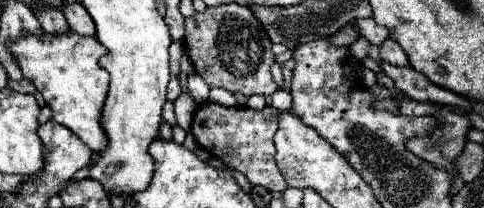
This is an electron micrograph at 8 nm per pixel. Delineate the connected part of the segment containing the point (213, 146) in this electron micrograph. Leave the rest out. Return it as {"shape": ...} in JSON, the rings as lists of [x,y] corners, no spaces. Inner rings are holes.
{"shape":[[[204,102],[194,112],[192,134],[202,148],[206,148],[214,158],[222,160],[226,168],[242,172],[252,186],[264,186],[268,192],[284,192],[288,184],[274,160],[276,150],[272,136],[278,128],[278,116],[274,116],[274,112],[276,108],[272,106],[256,112],[250,108],[224,108],[214,102]],[[228,120],[234,120],[234,124],[230,124]]]}

